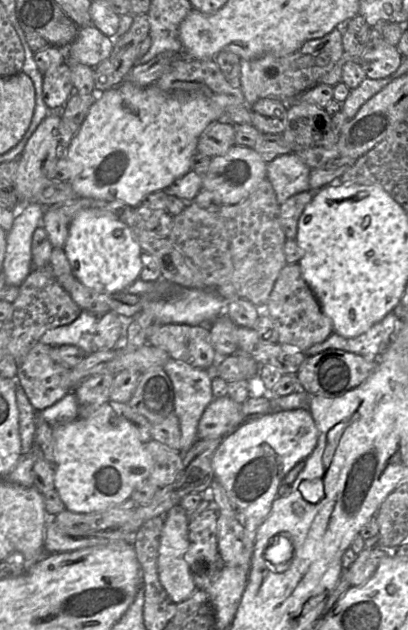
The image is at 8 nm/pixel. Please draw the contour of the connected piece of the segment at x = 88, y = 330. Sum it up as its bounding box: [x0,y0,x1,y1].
[39,311,98,355]

